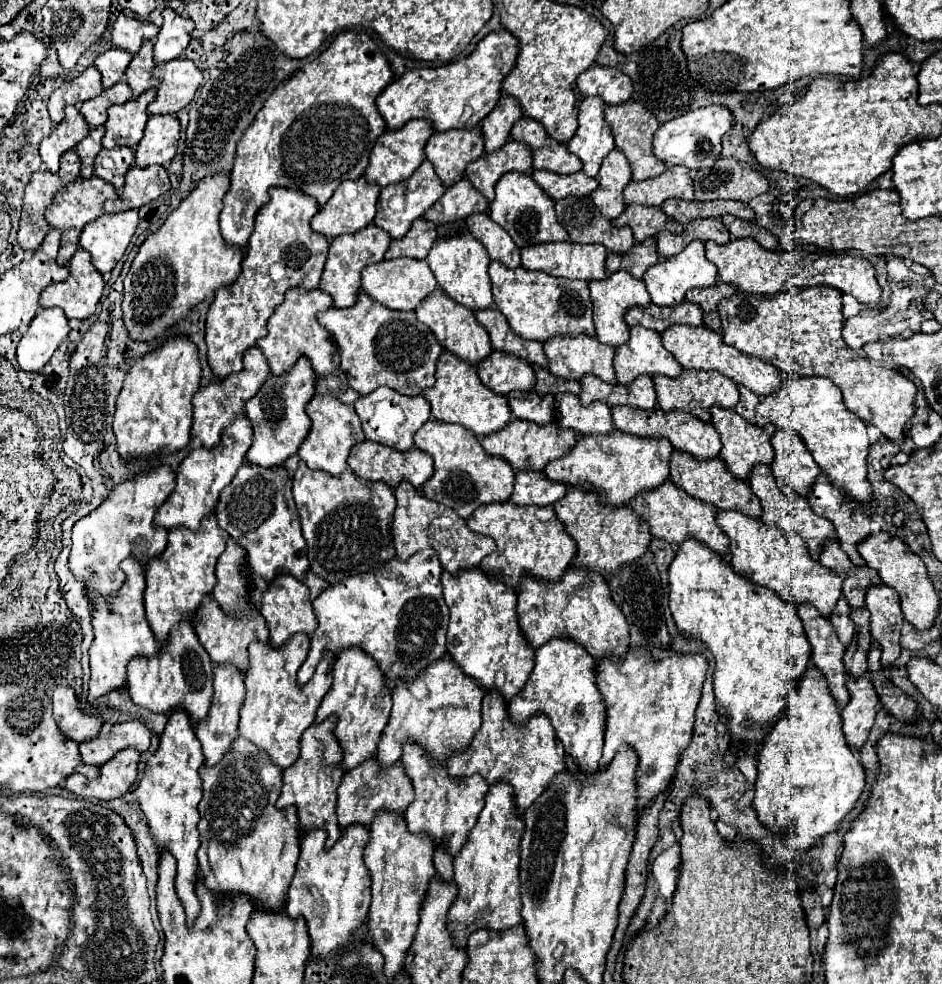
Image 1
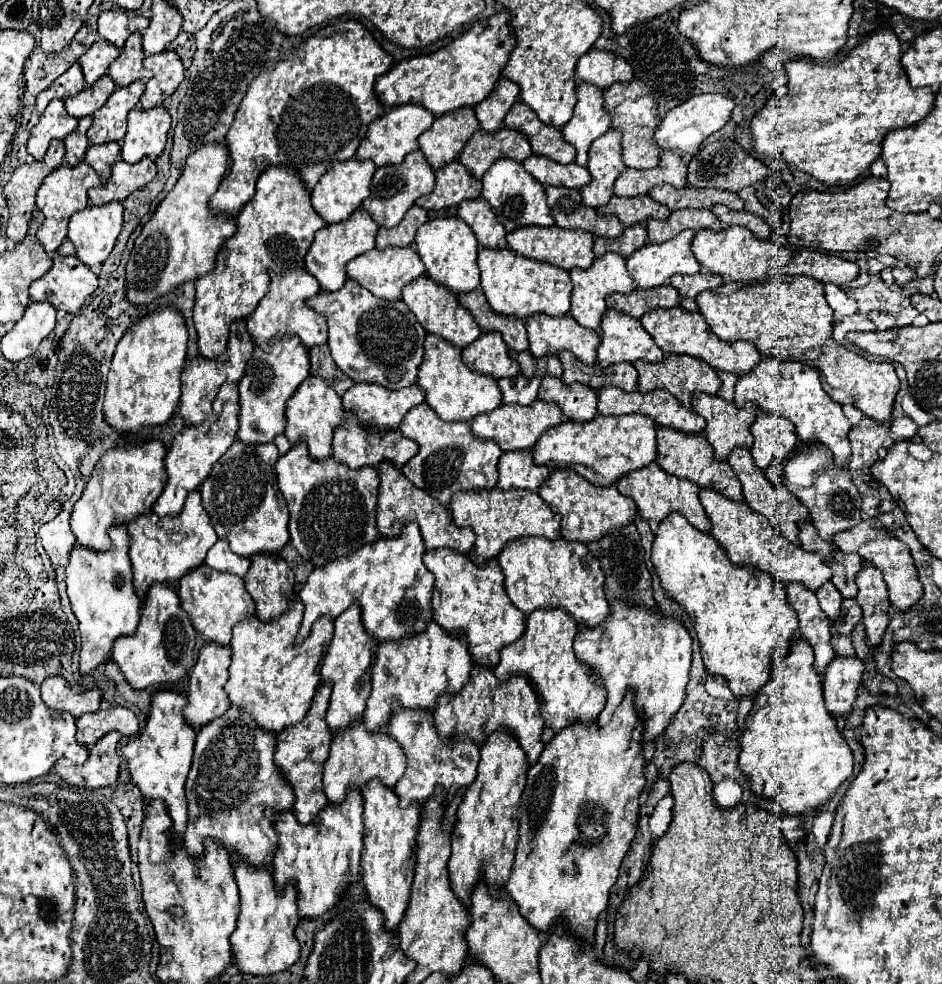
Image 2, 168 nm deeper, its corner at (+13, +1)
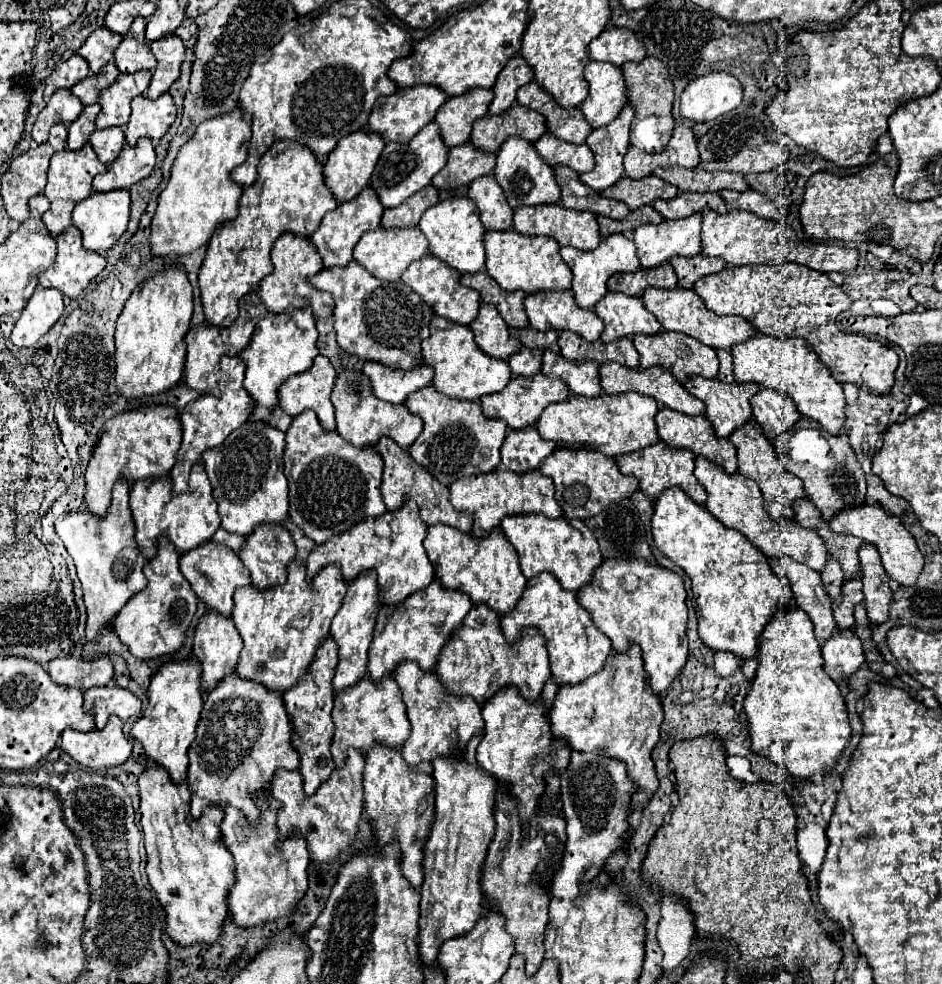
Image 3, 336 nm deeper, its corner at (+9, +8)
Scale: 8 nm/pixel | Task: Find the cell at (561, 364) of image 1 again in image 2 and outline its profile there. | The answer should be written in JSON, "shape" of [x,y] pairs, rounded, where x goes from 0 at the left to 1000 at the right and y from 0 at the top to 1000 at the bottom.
{"shape":[[[561,321],[558,335],[563,358],[569,364],[605,356],[620,370],[633,368],[637,341],[618,333],[607,321]]]}

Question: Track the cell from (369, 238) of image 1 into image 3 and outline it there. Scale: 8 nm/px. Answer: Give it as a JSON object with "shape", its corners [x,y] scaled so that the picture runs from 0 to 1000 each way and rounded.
{"shape":[[[386,190],[386,194],[376,200],[369,206],[361,206],[355,214],[346,216],[340,231],[335,233],[335,237],[329,241],[329,245],[333,247],[338,259],[342,261],[342,267],[346,273],[352,271],[367,271],[374,265],[374,253],[380,247],[380,243],[389,237],[389,235],[397,235],[403,231],[403,223],[406,223],[408,210],[403,208],[397,192]]]}

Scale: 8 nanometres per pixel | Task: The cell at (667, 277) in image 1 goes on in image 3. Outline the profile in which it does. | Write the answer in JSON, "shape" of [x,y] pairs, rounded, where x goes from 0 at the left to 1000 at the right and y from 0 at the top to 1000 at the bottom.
{"shape":[[[737,216],[728,223],[703,225],[699,229],[679,229],[671,241],[682,273],[709,267],[713,261],[739,261],[743,257],[745,218]]]}

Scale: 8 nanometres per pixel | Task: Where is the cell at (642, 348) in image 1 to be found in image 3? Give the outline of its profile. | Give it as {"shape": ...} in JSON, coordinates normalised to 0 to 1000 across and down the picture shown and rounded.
{"shape":[[[645,298],[635,306],[631,318],[641,326],[641,338],[637,342],[639,349],[652,349],[660,342],[701,338],[699,324],[684,314],[679,302]]]}

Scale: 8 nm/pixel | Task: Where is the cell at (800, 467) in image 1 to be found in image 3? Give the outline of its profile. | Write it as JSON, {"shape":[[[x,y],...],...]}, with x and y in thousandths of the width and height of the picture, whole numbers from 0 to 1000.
{"shape":[[[807,395],[796,405],[796,412],[800,418],[800,428],[809,434],[811,444],[817,450],[822,450],[826,442],[839,438],[849,426],[843,408],[839,408],[834,399],[826,399],[822,395]]]}

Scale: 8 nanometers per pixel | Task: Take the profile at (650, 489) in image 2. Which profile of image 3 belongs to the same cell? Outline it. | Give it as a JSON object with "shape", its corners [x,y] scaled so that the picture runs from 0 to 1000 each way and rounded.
{"shape":[[[699,448],[692,454],[686,454],[686,456],[679,456],[675,460],[656,464],[654,471],[656,471],[656,475],[658,475],[658,479],[662,483],[673,483],[677,487],[679,499],[692,509],[696,509],[707,497],[722,495],[722,497],[726,497],[728,503],[732,503],[732,507],[737,511],[741,511],[741,513],[749,511],[752,503],[749,503],[749,499],[745,497],[745,493],[737,485],[737,462],[730,460],[728,456],[711,456],[703,448]]]}

